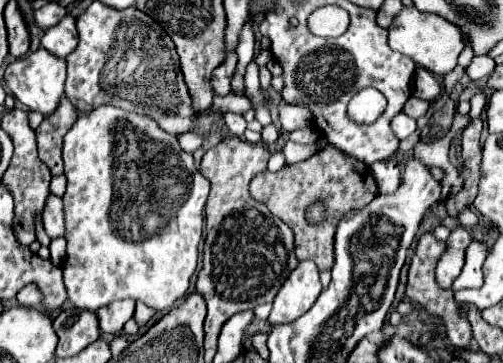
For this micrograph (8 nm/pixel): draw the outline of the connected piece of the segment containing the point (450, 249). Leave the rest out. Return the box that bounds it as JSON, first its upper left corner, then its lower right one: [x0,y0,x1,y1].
[435,227,471,289]

